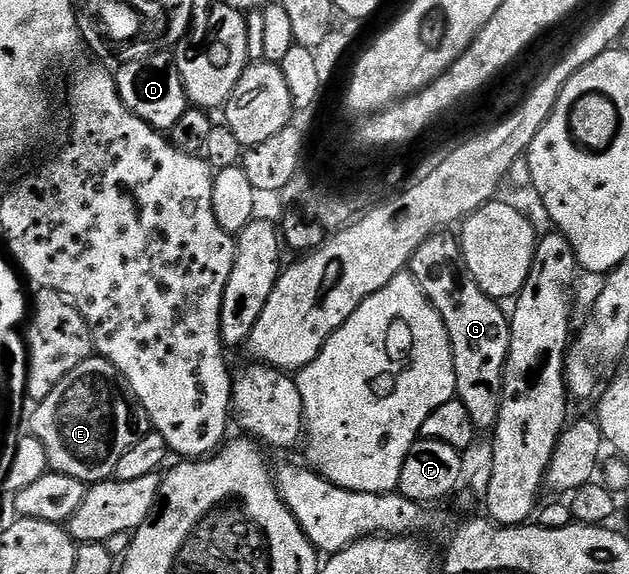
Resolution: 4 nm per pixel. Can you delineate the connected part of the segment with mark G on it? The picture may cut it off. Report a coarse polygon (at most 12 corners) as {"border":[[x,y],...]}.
{"border":[[431,235],[409,274],[449,333],[455,394],[494,432],[508,312],[473,281],[458,238]]}

